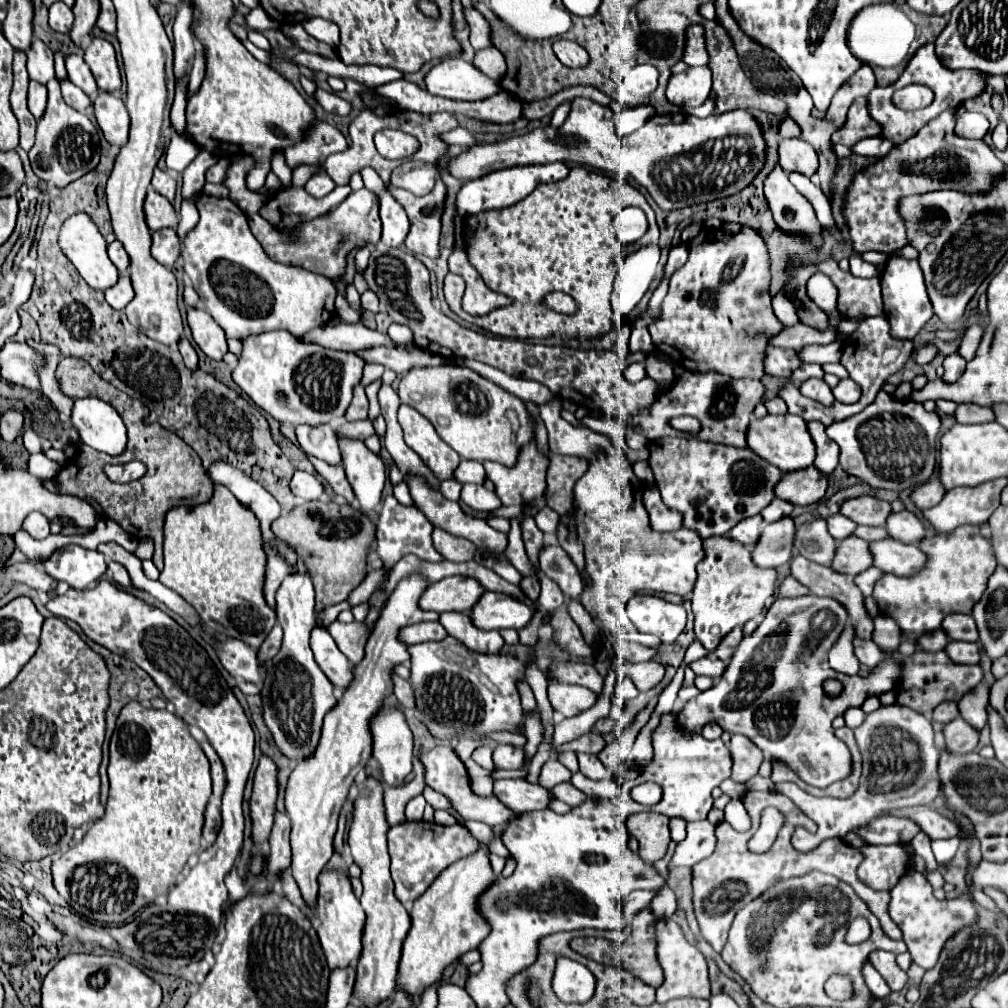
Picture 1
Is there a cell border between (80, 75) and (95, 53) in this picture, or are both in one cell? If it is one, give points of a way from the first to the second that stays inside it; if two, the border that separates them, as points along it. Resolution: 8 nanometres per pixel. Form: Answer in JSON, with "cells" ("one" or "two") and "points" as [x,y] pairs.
{"cells":"two","points":[[82,53],[84,60],[86,61],[86,64],[88,64],[89,69],[92,71],[93,77],[96,79],[99,91]]}

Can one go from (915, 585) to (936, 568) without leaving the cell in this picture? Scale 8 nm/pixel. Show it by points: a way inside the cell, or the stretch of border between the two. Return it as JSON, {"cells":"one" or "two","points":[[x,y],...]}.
{"cells":"one","points":[[929,581]]}

